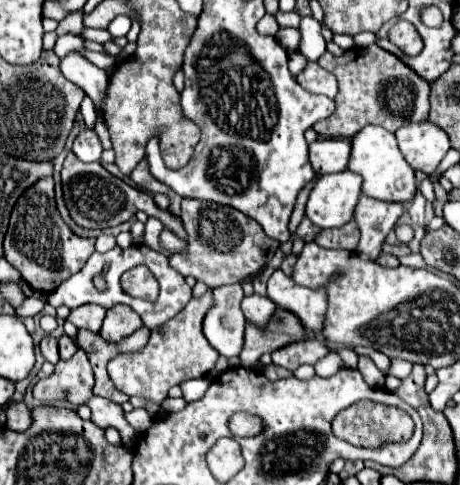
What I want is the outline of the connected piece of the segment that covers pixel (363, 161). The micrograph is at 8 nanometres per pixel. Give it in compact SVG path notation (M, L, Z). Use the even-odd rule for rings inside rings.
M366 126L352 138L350 170L364 178L364 194L384 202L410 202L416 194L416 178L410 164L404 160L394 134L382 126Z

